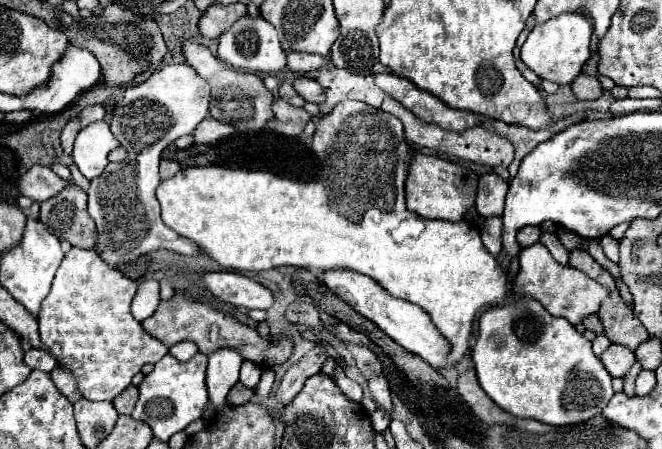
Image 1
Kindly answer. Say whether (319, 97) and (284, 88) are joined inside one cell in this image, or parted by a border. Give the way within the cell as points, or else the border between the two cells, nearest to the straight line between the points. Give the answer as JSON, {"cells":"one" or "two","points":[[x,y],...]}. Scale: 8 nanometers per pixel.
{"cells":"two","points":[[293,84],[295,91],[297,91],[297,93],[299,93],[299,95],[303,97],[303,99],[305,99],[306,102]]}

